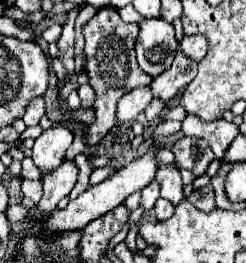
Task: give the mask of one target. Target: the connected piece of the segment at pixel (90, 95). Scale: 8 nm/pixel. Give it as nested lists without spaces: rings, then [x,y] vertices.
[[[90,84],[80,86],[80,88],[78,88],[78,96],[80,96],[80,100],[82,100],[82,108],[90,108],[90,110],[94,110],[96,94],[94,94],[94,90],[92,90]]]

